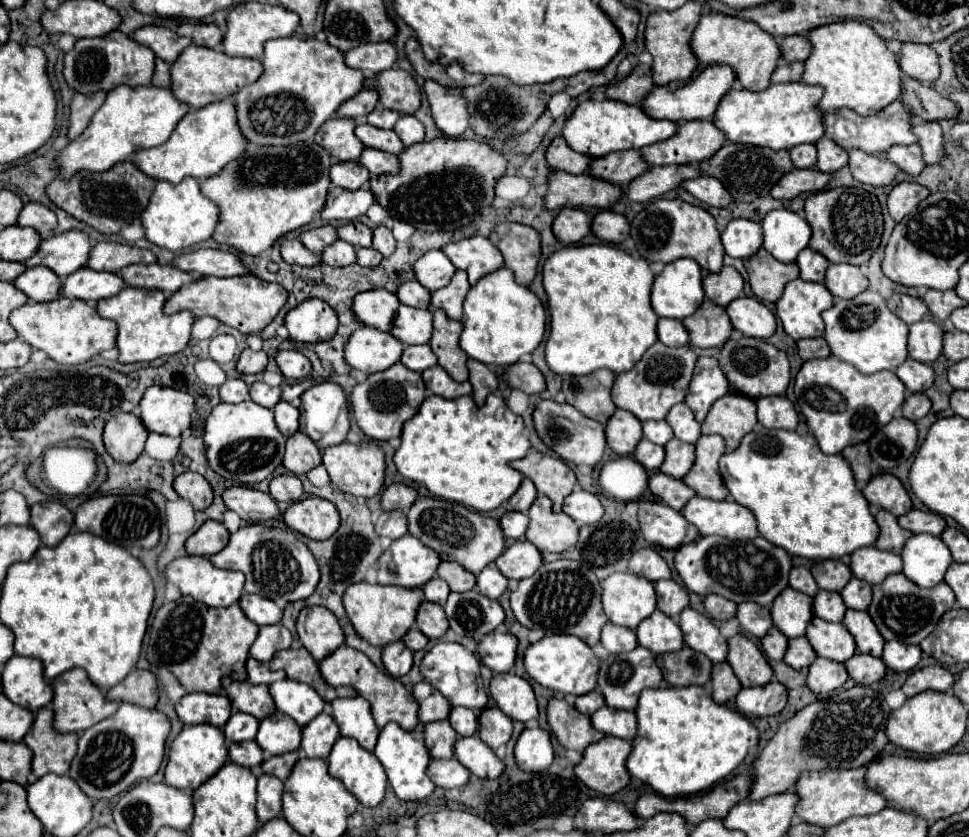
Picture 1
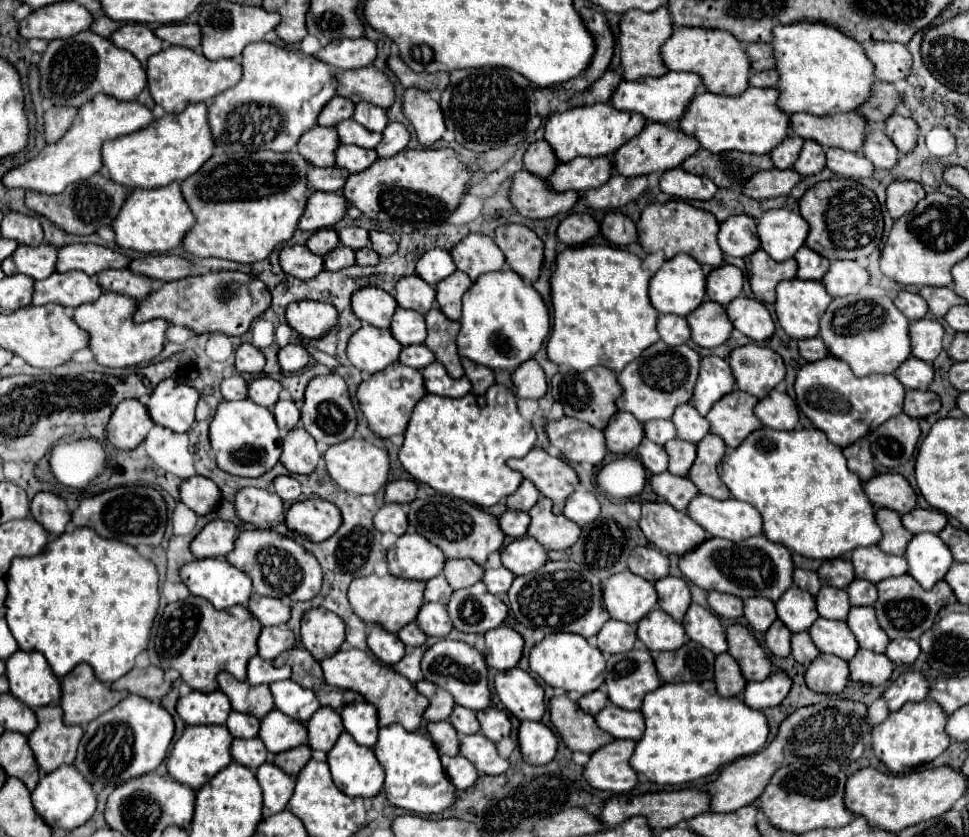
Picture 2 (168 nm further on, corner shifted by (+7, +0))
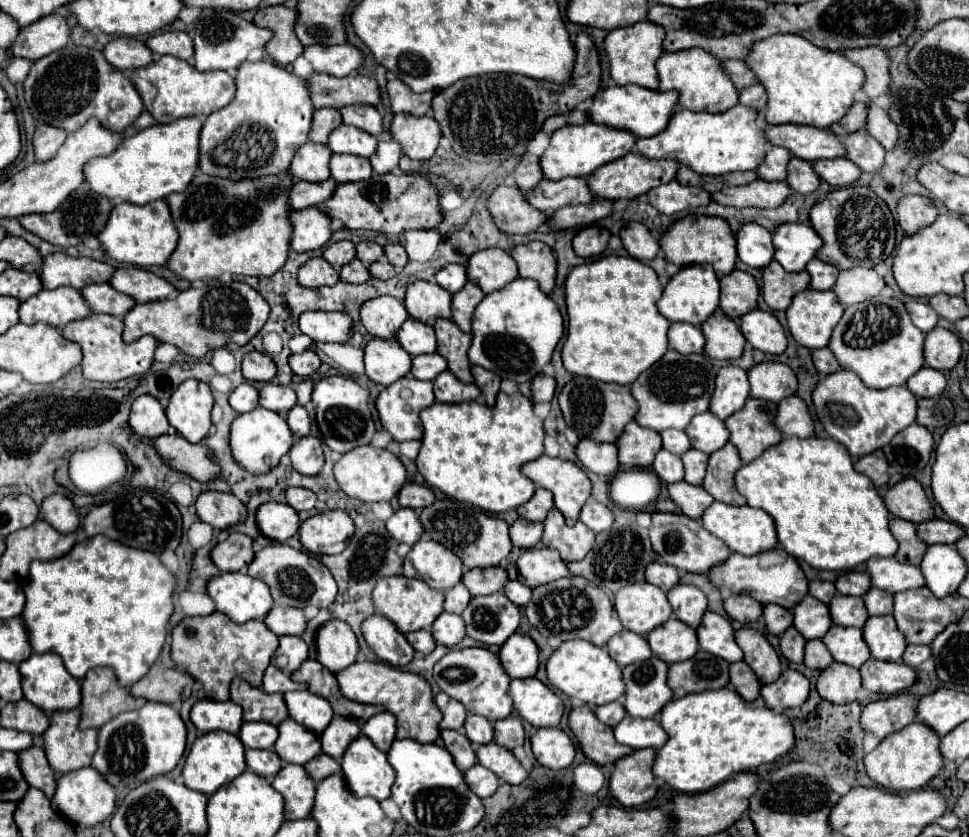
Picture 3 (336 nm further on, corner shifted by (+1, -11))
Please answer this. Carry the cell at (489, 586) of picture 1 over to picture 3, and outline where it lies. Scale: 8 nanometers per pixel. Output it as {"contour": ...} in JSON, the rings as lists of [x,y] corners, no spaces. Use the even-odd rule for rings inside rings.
{"contour":[[[510,580],[506,586],[504,586],[504,594],[506,598],[510,598],[516,606],[524,606],[528,600],[530,600],[530,594],[532,590],[524,584],[520,584],[518,580]]]}

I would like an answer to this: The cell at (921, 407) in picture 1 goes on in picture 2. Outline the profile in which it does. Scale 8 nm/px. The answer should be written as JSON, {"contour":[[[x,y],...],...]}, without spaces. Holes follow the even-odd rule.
{"contour":[[[922,389],[906,391],[906,401],[904,401],[906,415],[920,419],[920,417],[928,417],[938,411],[940,411],[940,397],[936,393],[922,391]]]}

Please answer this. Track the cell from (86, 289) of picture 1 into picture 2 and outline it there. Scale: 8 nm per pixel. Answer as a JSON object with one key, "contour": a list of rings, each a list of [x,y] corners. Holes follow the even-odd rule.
{"contour":[[[68,271],[68,273],[52,273],[52,277],[34,283],[32,305],[46,305],[58,303],[66,309],[68,317],[74,315],[74,309],[82,303],[92,303],[102,295],[100,285],[94,277]]]}

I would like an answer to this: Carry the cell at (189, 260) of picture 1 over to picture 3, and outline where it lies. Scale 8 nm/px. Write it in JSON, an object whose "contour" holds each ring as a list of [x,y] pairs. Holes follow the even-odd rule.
{"contour":[[[118,268],[110,278],[110,284],[118,292],[132,296],[136,304],[174,298],[178,294],[178,288],[170,284],[166,278],[160,278],[154,272],[142,268]]]}

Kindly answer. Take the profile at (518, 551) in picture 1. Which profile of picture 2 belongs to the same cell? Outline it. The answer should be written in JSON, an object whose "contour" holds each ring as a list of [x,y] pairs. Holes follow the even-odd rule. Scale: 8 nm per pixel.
{"contour":[[[532,537],[514,539],[502,551],[502,565],[514,575],[528,575],[548,561],[546,549]]]}

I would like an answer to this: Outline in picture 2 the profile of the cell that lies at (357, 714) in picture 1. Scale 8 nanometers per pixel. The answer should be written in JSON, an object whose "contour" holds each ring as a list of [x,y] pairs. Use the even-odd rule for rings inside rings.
{"contour":[[[352,703],[342,709],[344,729],[366,747],[374,747],[378,739],[378,713],[372,703]]]}

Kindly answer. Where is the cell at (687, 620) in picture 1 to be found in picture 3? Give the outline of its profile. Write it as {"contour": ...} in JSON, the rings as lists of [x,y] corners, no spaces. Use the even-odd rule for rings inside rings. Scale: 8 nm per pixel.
{"contour":[[[706,612],[696,632],[698,632],[698,644],[702,650],[714,656],[720,656],[730,664],[742,660],[742,650],[734,642],[734,628],[720,614]]]}

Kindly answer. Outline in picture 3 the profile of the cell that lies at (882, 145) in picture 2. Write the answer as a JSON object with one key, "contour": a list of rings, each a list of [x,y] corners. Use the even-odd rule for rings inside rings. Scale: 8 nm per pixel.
{"contour":[[[866,130],[848,134],[844,138],[844,144],[848,148],[848,158],[864,172],[878,172],[884,166],[886,152],[882,144],[876,138],[872,138]]]}

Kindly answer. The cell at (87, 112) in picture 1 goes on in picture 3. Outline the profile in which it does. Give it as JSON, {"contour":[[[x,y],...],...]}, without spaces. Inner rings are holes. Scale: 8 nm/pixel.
{"contour":[[[42,124],[36,128],[34,132],[34,152],[36,152],[36,160],[38,162],[46,162],[50,160],[58,148],[64,144],[68,132],[62,130],[62,128],[56,128],[56,126],[48,126],[48,124]]]}

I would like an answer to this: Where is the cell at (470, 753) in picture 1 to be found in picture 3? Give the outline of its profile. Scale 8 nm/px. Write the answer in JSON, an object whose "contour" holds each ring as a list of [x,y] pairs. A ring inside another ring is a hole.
{"contour":[[[494,742],[480,746],[476,750],[476,758],[480,766],[492,770],[506,784],[520,784],[528,776],[528,772],[518,764],[518,760],[514,760],[514,754]]]}

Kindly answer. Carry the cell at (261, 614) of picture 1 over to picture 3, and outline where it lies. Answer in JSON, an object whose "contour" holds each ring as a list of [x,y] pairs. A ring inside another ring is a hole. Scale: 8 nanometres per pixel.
{"contour":[[[274,606],[264,624],[276,634],[276,636],[282,636],[282,634],[294,634],[294,636],[300,636],[306,628],[306,618],[304,618],[304,612],[298,610],[298,608],[280,608],[280,606]]]}

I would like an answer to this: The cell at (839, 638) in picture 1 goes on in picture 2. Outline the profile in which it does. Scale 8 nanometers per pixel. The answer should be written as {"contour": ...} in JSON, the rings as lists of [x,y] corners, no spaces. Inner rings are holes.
{"contour":[[[818,617],[814,625],[808,629],[808,633],[814,645],[822,653],[836,655],[844,661],[850,661],[858,651],[858,641],[846,621],[832,621],[832,619]]]}

